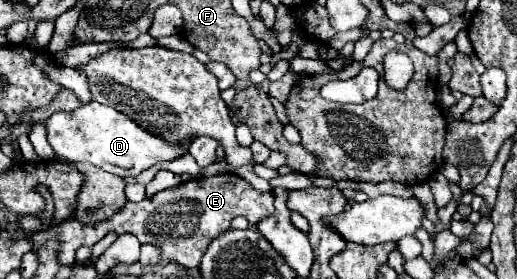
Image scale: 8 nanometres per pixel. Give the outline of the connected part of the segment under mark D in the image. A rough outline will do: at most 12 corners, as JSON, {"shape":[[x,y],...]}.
{"shape":[[90,102],[46,120],[68,162],[120,178],[182,156],[118,110]]}

